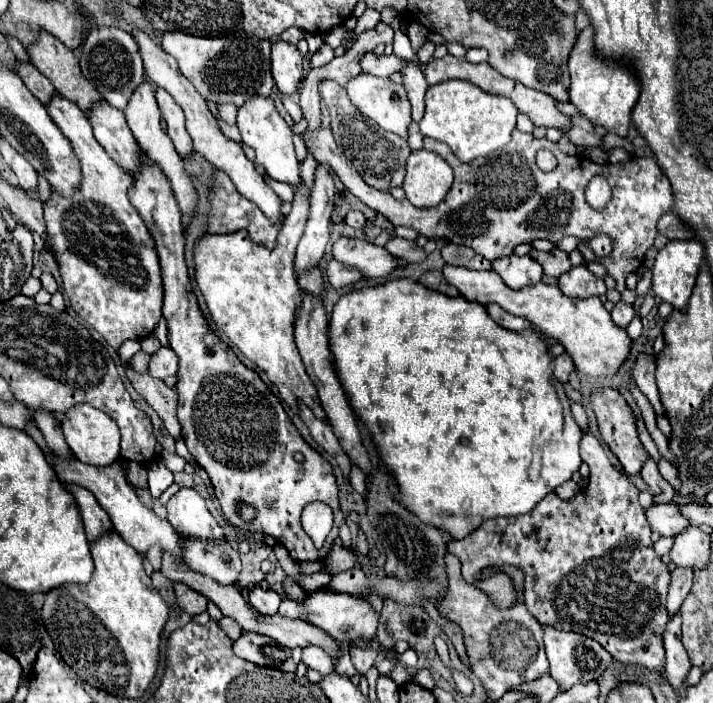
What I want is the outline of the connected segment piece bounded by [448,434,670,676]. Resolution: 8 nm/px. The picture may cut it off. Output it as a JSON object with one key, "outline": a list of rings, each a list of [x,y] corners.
{"outline":[[[584,434],[582,438],[582,444],[580,444],[580,456],[582,460],[590,466],[590,482],[584,490],[580,490],[572,500],[560,500],[554,492],[550,492],[548,496],[544,496],[530,512],[522,514],[522,516],[510,516],[510,518],[490,518],[490,520],[484,520],[472,534],[468,534],[466,538],[462,540],[452,540],[448,542],[448,552],[456,554],[460,560],[462,560],[462,576],[466,582],[472,582],[476,572],[480,572],[482,568],[488,568],[488,566],[504,566],[504,564],[512,564],[512,566],[518,566],[526,580],[524,580],[524,604],[528,608],[528,612],[542,624],[542,626],[552,626],[552,628],[558,628],[558,630],[572,630],[572,632],[578,632],[578,634],[584,634],[588,638],[594,638],[598,640],[616,660],[624,662],[624,664],[640,664],[652,672],[658,672],[660,676],[664,676],[664,664],[666,664],[666,658],[664,658],[664,644],[662,644],[662,634],[666,630],[666,624],[668,624],[668,612],[666,612],[666,594],[668,594],[668,584],[670,584],[670,568],[660,560],[660,556],[654,552],[652,548],[652,540],[650,540],[650,524],[644,516],[644,508],[640,506],[638,502],[638,494],[640,490],[628,480],[628,476],[624,476],[618,468],[612,466],[612,462],[608,460],[600,440],[596,436],[588,436]]]}

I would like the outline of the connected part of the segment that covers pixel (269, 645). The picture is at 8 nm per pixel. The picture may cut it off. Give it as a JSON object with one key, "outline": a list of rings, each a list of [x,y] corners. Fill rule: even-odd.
{"outline":[[[244,632],[234,642],[234,654],[238,658],[246,658],[248,662],[254,662],[258,666],[276,668],[282,672],[296,672],[296,662],[292,660],[292,650],[286,646],[280,646],[276,640],[270,640],[268,636]]]}

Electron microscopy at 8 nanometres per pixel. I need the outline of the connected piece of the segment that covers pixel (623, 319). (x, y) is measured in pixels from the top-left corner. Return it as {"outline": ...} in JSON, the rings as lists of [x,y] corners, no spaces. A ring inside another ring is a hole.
{"outline":[[[616,302],[614,308],[612,308],[612,320],[614,324],[618,324],[620,328],[626,328],[630,324],[630,320],[634,318],[634,306],[632,304],[626,304],[626,302]]]}

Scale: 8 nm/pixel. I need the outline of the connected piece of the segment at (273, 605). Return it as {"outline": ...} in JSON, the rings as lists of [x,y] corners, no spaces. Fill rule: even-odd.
{"outline":[[[256,586],[248,592],[248,602],[262,614],[276,614],[282,600],[274,590],[262,590],[260,586]]]}

